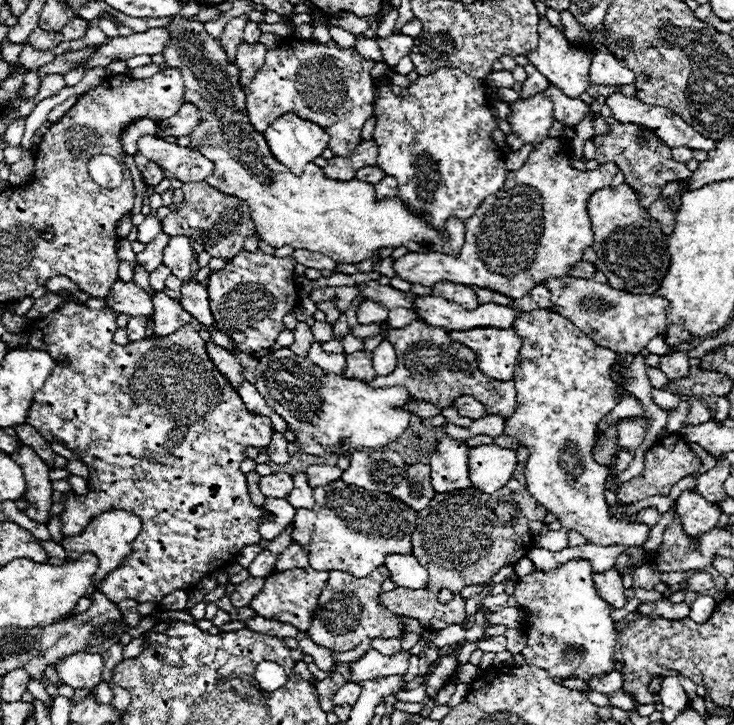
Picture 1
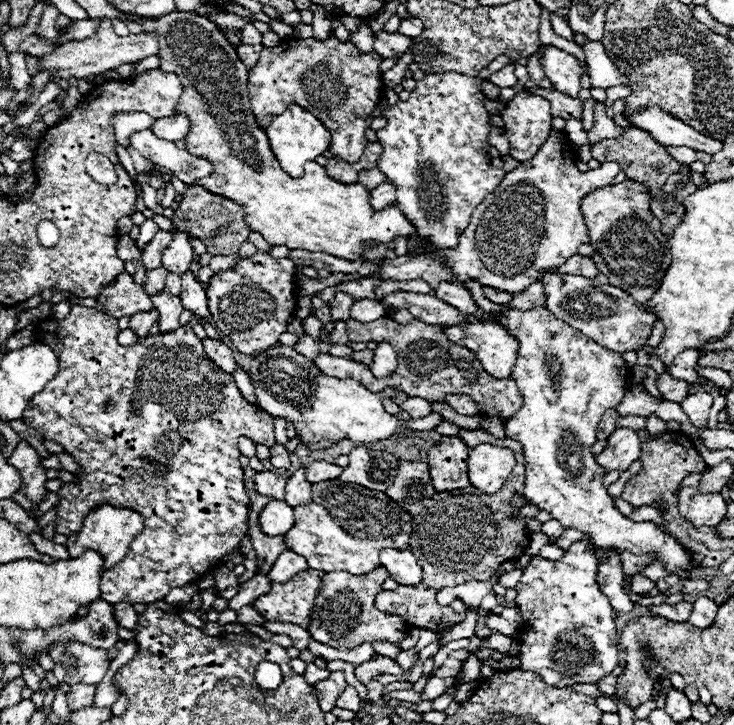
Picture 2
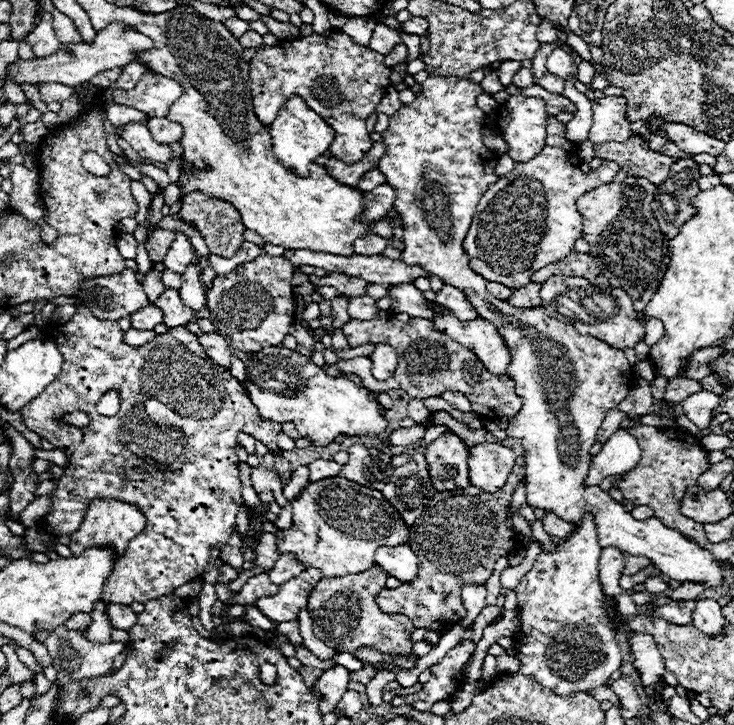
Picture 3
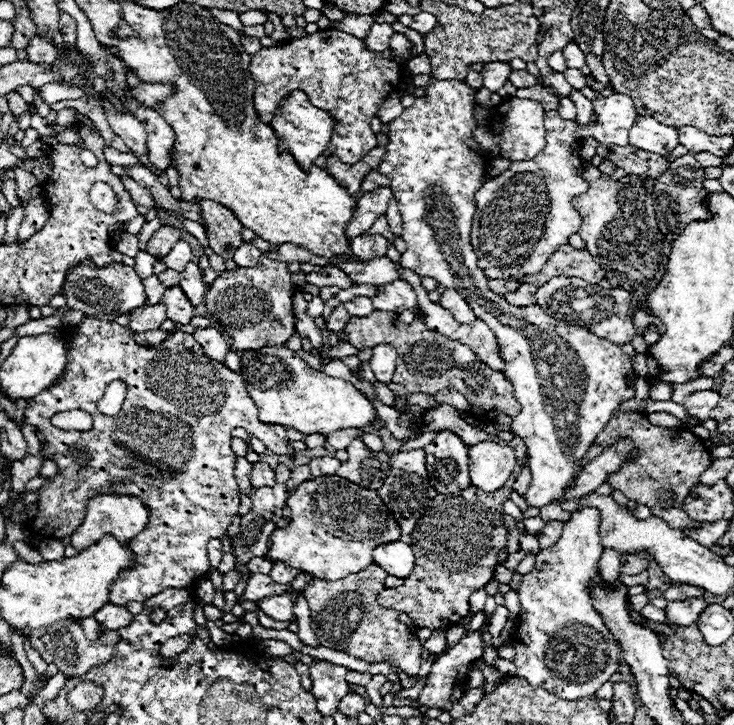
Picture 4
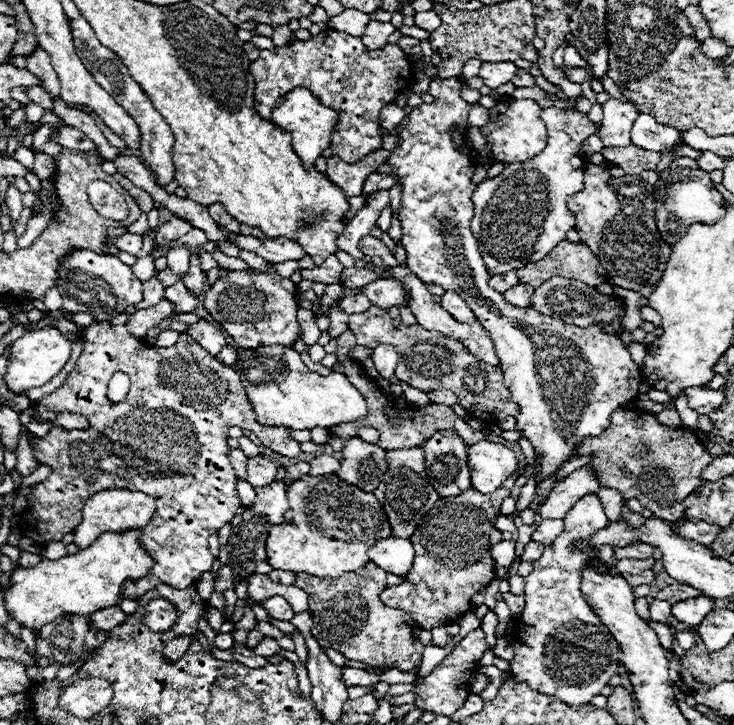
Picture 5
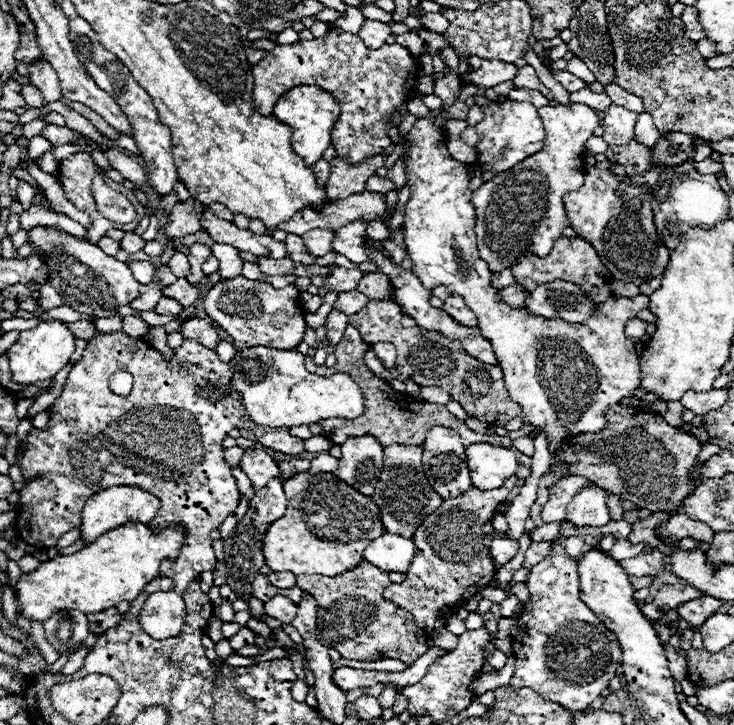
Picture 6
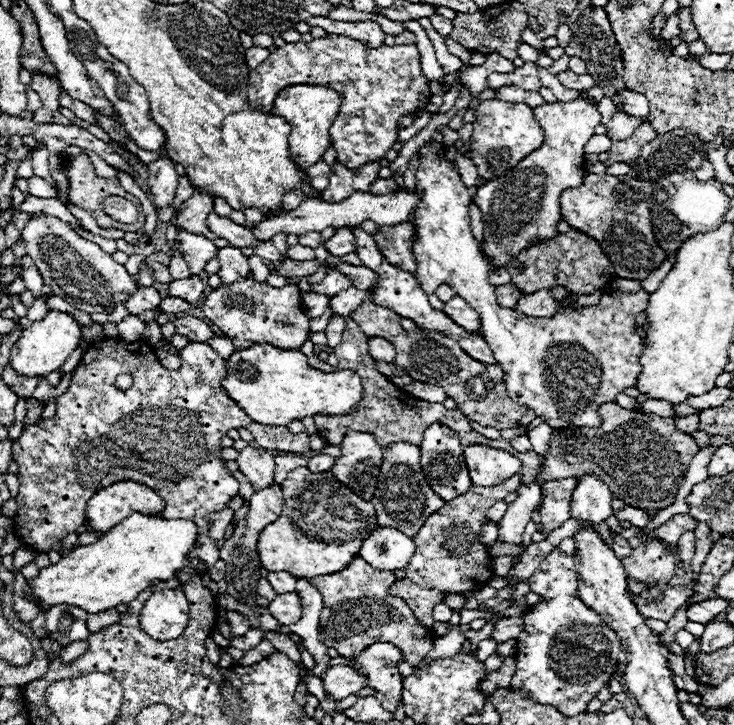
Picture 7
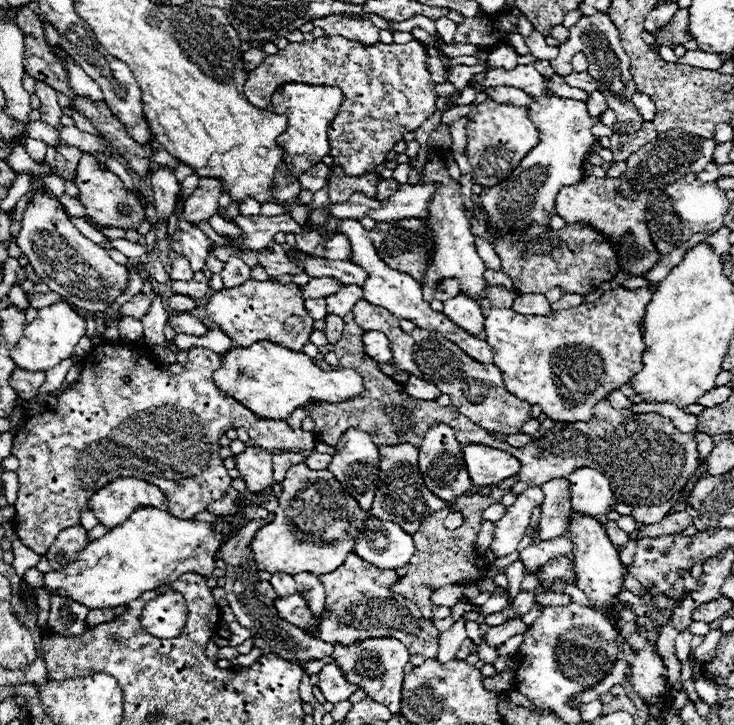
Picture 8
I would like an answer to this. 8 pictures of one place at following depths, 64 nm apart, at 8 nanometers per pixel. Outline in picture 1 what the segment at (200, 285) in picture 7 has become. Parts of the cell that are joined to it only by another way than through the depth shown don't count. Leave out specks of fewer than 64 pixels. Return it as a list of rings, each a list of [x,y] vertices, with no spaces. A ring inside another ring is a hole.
[[[156,292],[152,296],[154,300],[154,314],[152,314],[152,320],[154,320],[154,326],[156,326],[156,336],[166,336],[166,334],[172,334],[176,332],[180,326],[188,324],[190,322],[190,314],[180,306],[178,300],[166,296],[164,292]]]

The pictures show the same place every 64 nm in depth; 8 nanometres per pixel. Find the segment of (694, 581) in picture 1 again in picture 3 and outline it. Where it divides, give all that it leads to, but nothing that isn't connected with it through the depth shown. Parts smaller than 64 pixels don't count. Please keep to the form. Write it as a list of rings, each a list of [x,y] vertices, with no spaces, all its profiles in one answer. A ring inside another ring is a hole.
[[[684,582],[677,589],[672,590],[669,598],[672,600],[695,600],[704,591],[703,584]]]

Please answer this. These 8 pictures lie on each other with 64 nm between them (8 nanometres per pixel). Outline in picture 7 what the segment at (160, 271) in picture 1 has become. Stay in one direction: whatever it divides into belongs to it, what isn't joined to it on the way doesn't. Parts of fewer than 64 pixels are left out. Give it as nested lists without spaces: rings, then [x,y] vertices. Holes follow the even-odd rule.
[[[140,288],[134,296],[130,296],[130,300],[124,302],[124,306],[128,308],[130,314],[140,316],[142,312],[148,312],[148,310],[156,308],[160,304],[160,300],[162,298],[160,298],[158,290],[154,290],[154,288]]]

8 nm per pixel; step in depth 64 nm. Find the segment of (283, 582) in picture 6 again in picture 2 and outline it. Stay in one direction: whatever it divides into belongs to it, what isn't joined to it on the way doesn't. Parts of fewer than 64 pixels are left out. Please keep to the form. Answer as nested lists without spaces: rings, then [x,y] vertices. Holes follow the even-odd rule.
[[[284,550],[280,554],[280,558],[276,560],[274,568],[268,572],[268,576],[272,582],[284,582],[284,580],[290,580],[292,576],[296,576],[298,572],[302,572],[306,568],[308,568],[308,564],[306,564],[304,556],[298,556],[292,550]]]

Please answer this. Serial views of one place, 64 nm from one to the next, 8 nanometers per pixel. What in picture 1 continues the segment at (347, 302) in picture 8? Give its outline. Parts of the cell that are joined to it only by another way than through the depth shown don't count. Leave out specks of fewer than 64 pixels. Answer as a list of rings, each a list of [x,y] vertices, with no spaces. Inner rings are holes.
[[[364,300],[358,308],[356,308],[356,318],[358,324],[372,324],[372,322],[382,322],[388,318],[388,308],[372,302],[372,300]]]

